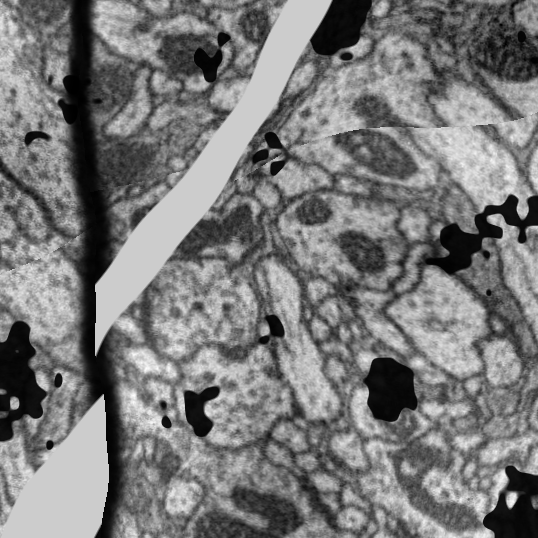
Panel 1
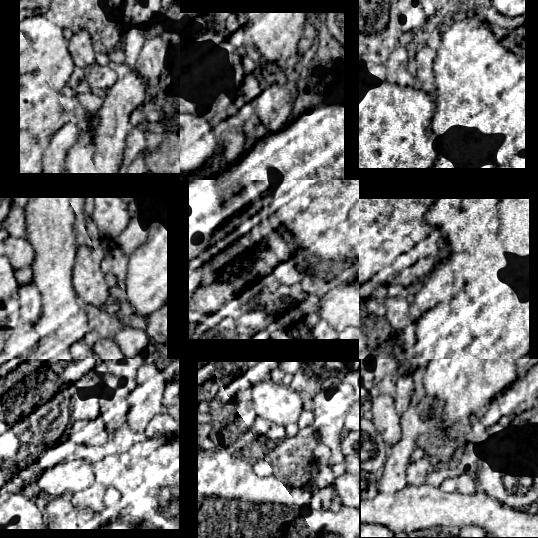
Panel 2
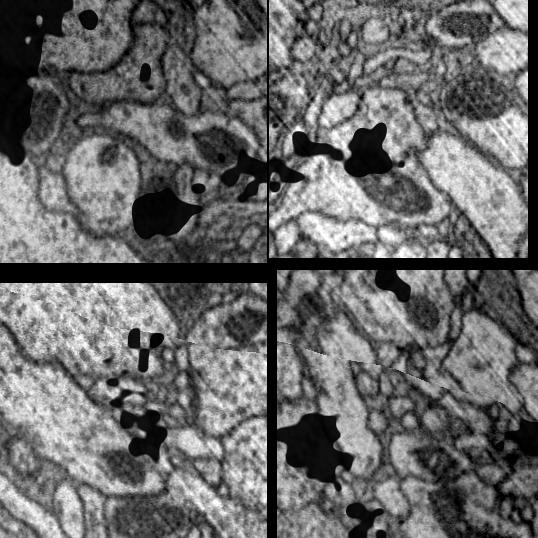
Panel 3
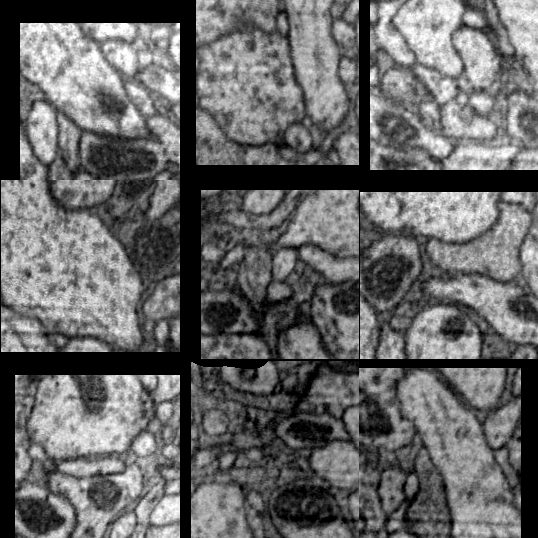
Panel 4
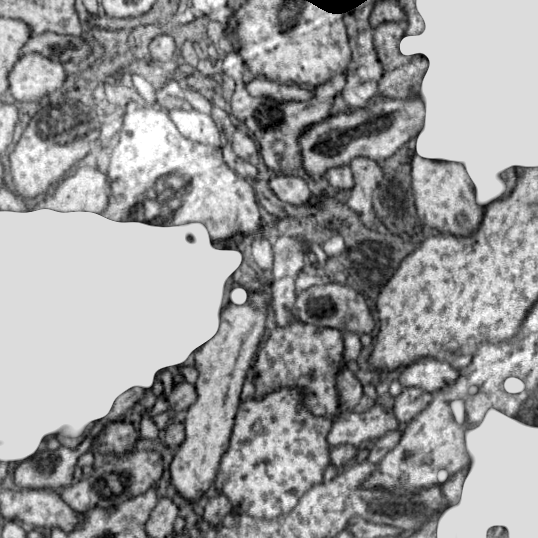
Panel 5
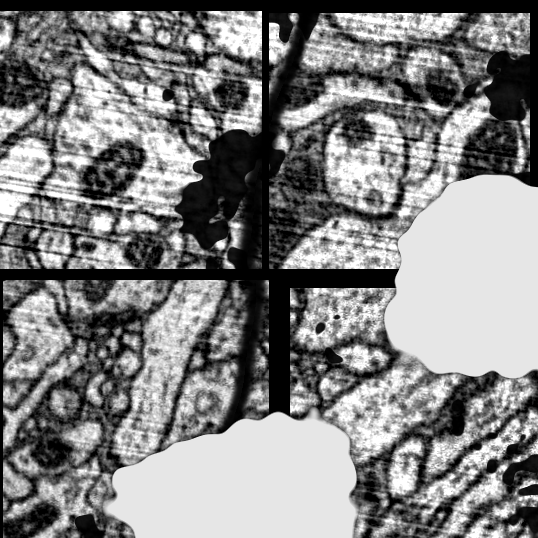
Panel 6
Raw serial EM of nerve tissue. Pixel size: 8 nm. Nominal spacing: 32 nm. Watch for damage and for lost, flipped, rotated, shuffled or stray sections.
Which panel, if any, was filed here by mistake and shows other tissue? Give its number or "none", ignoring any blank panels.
2

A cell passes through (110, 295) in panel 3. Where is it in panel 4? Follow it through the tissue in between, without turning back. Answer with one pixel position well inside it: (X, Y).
(65, 267)

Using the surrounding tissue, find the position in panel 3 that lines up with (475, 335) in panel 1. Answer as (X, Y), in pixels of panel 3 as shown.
(509, 371)

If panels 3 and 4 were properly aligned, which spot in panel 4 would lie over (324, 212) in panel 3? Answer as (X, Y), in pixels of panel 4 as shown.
(326, 244)

